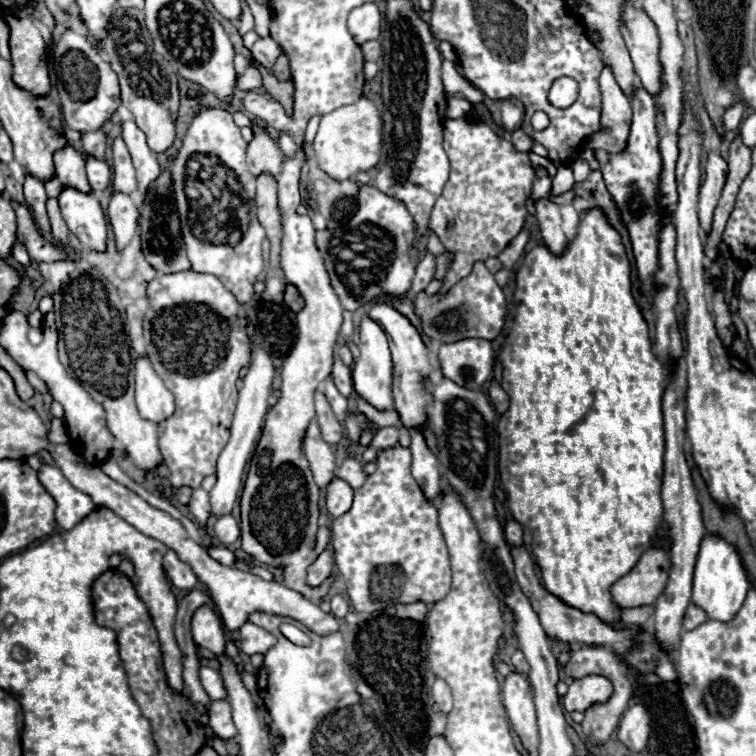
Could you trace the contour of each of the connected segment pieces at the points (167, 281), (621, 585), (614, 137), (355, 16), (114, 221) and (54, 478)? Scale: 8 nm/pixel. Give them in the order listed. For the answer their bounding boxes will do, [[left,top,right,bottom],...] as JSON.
[[144,270,250,488],[610,548,670,608],[582,68,632,154],[348,2,382,44],[108,192,140,250],[38,464,96,530]]

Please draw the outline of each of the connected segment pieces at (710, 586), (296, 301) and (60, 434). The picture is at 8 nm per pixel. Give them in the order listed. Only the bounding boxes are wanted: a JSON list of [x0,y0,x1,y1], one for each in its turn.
[[692,536,750,622],[284,284,304,312],[48,417,70,444]]

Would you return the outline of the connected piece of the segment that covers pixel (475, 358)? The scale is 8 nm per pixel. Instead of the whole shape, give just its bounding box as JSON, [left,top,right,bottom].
[438,338,494,390]

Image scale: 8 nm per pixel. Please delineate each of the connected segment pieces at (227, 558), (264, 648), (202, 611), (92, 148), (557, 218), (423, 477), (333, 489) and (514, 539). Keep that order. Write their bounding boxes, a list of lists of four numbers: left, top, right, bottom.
[[208,546,236,566],[238,622,274,656],[192,606,224,658],[82,130,106,160],[536,198,568,254],[410,420,440,498],[326,478,354,518],[504,520,522,548]]

